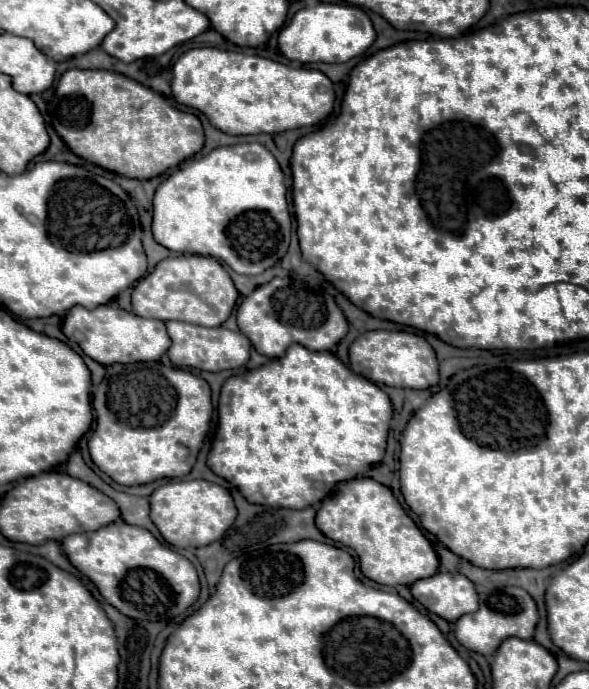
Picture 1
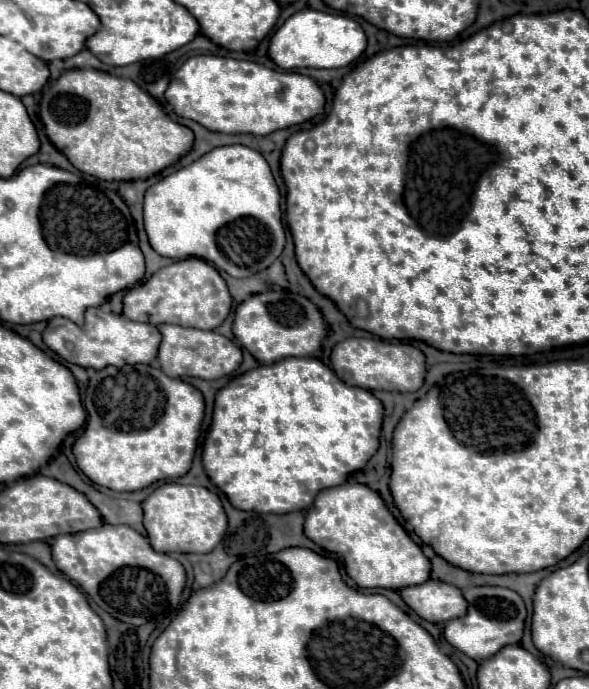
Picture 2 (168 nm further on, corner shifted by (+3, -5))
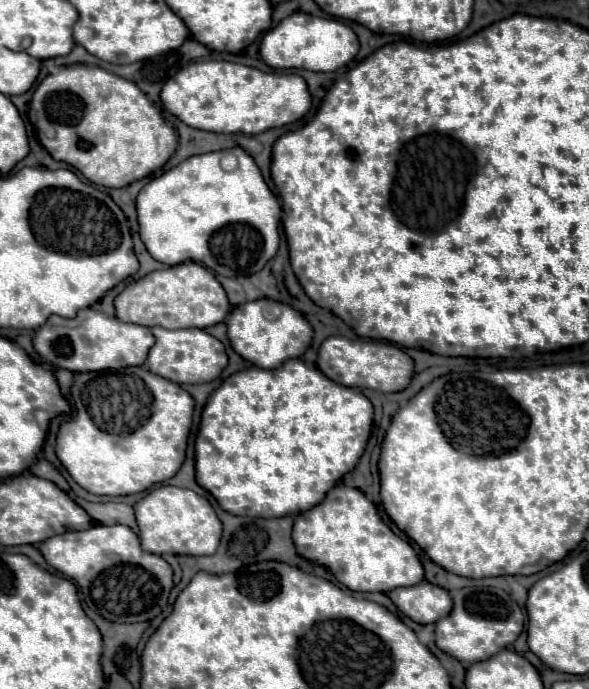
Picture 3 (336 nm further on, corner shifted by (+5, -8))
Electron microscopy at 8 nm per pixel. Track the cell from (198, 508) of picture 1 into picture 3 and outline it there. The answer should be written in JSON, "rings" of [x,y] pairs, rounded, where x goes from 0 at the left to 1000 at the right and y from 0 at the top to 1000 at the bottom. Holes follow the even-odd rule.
{"rings":[[[277,704],[229,733],[239,794],[263,806],[362,806],[375,782],[375,756],[358,730],[324,710]]]}

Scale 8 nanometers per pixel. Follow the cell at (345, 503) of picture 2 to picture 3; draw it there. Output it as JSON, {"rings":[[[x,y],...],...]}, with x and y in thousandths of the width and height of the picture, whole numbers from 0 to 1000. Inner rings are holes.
{"rings":[[[582,701],[565,707],[552,727],[501,753],[497,785],[508,806],[552,820],[596,858],[660,861],[674,852],[708,849],[722,835],[705,797],[650,759],[637,730]]]}

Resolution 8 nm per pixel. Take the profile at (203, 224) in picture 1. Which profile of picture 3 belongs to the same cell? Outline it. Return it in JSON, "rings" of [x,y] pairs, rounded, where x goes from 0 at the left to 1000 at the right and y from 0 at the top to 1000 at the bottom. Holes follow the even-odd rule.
{"rings":[[[396,213],[402,242],[382,248],[375,242],[379,222],[321,228],[236,277],[236,338],[260,376],[280,385],[334,379],[368,399],[423,402],[443,393],[470,367],[477,318],[470,286],[453,271],[426,225],[409,213]]]}

